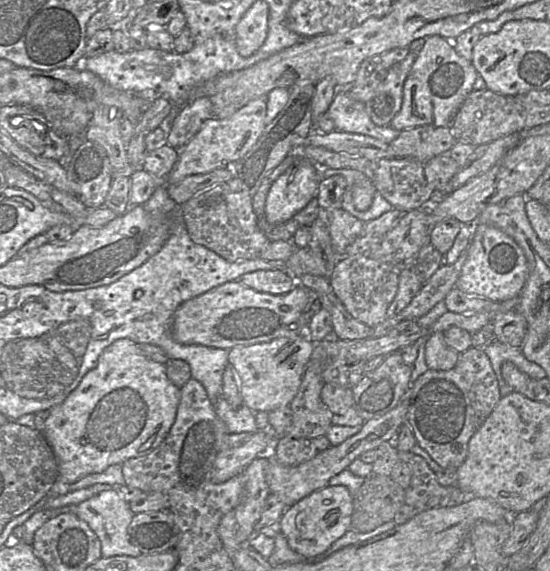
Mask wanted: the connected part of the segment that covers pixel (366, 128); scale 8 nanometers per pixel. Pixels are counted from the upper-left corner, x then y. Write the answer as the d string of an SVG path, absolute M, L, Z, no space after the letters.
M348 89L337 91L327 113L338 131L371 136L388 144L400 133L390 125L374 124L365 110L364 103L355 100Z

